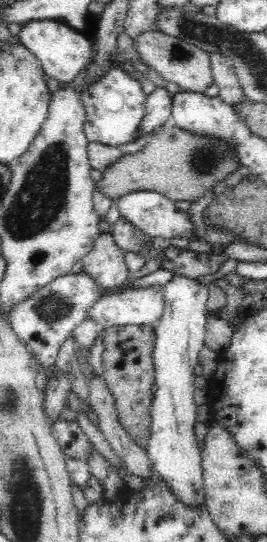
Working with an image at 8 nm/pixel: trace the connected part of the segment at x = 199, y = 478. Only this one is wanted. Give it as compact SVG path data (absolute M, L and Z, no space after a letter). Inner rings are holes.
M175 275L172 281L165 284L163 294L165 308L162 317L154 325L155 341L152 351L155 369L156 392L151 405L150 439L147 454L153 465L153 471L166 482L168 490L190 509L201 508L205 505L206 492L204 485L201 448L194 432L197 418L197 405L194 402L194 369L199 364L200 350L205 346L205 331L207 323L206 299L208 290L198 280L187 279Z

